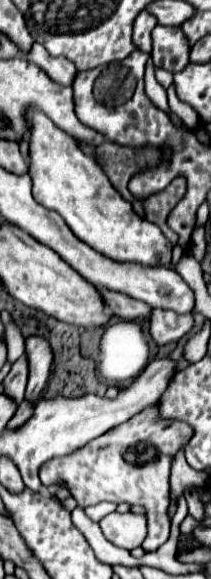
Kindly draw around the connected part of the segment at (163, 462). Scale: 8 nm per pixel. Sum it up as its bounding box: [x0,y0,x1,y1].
[40,406,194,552]

